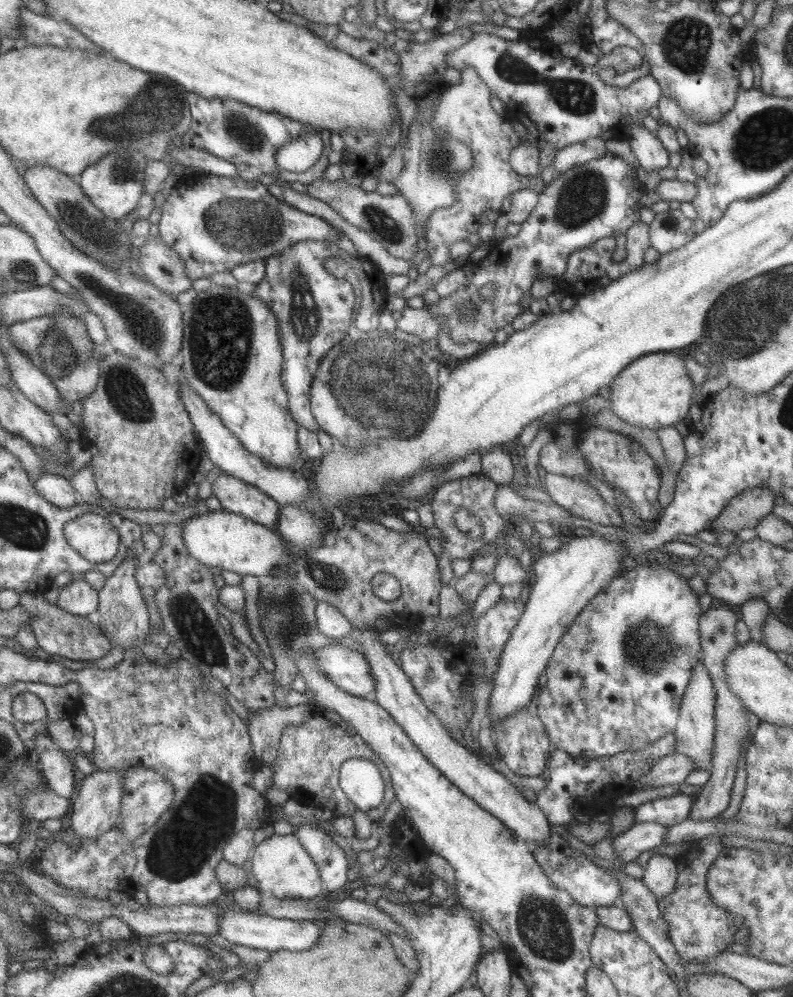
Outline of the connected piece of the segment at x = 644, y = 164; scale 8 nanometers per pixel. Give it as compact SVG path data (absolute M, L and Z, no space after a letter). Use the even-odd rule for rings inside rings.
M629 124L627 144L630 145L637 166L647 172L667 166L667 150L661 146L659 139L649 133L642 124Z

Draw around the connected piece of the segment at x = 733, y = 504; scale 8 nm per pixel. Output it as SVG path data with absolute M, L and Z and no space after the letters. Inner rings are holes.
M746 489L731 498L719 516L713 520L710 532L732 532L735 536L742 528L756 528L761 519L767 517L774 508L775 495L769 489Z

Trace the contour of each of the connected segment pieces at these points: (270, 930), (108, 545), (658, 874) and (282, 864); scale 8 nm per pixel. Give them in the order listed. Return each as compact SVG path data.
M225 909L217 921L216 934L219 934L231 944L267 950L267 952L271 953L281 950L301 952L301 950L309 948L317 940L319 931L320 924L317 922L275 918L271 915L258 915L248 911Z
M89 512L84 518L76 519L65 524L64 535L84 559L101 566L103 563L112 562L119 550L124 545L123 538L113 520L105 518L101 514Z
M654 853L649 857L640 879L659 900L673 890L676 876L674 857Z
M273 833L255 844L249 856L249 864L262 895L278 899L318 899L324 893L315 863L292 833Z

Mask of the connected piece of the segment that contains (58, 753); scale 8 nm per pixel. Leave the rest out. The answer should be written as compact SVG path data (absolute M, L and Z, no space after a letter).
M41 733L36 738L36 747L32 754L48 778L52 796L71 798L75 792L76 768L72 753L63 750L49 733Z

